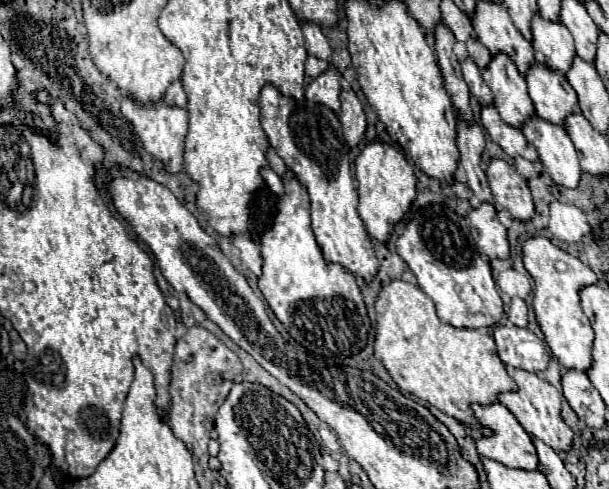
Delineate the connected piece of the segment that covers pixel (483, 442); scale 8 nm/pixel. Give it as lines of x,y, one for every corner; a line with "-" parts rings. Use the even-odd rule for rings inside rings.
491,403
491,405
471,405
471,409
473,409
473,415
475,415
475,421
479,427
475,427
475,429
469,427
469,437
475,441
479,455
491,457
513,469
527,469
527,471
537,469
537,453
531,443
531,437
519,425
519,421
511,415
511,411
507,407
503,407
501,403
-
479,429
489,429
493,435
487,437

